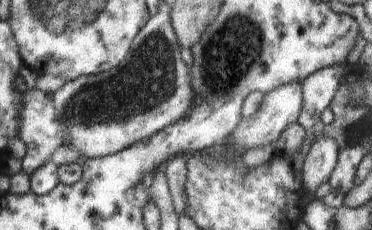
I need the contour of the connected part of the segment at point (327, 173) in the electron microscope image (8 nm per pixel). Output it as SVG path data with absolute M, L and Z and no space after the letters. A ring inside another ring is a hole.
M321 136L313 142L303 164L303 189L305 193L317 191L329 181L339 158L339 146L333 138Z

